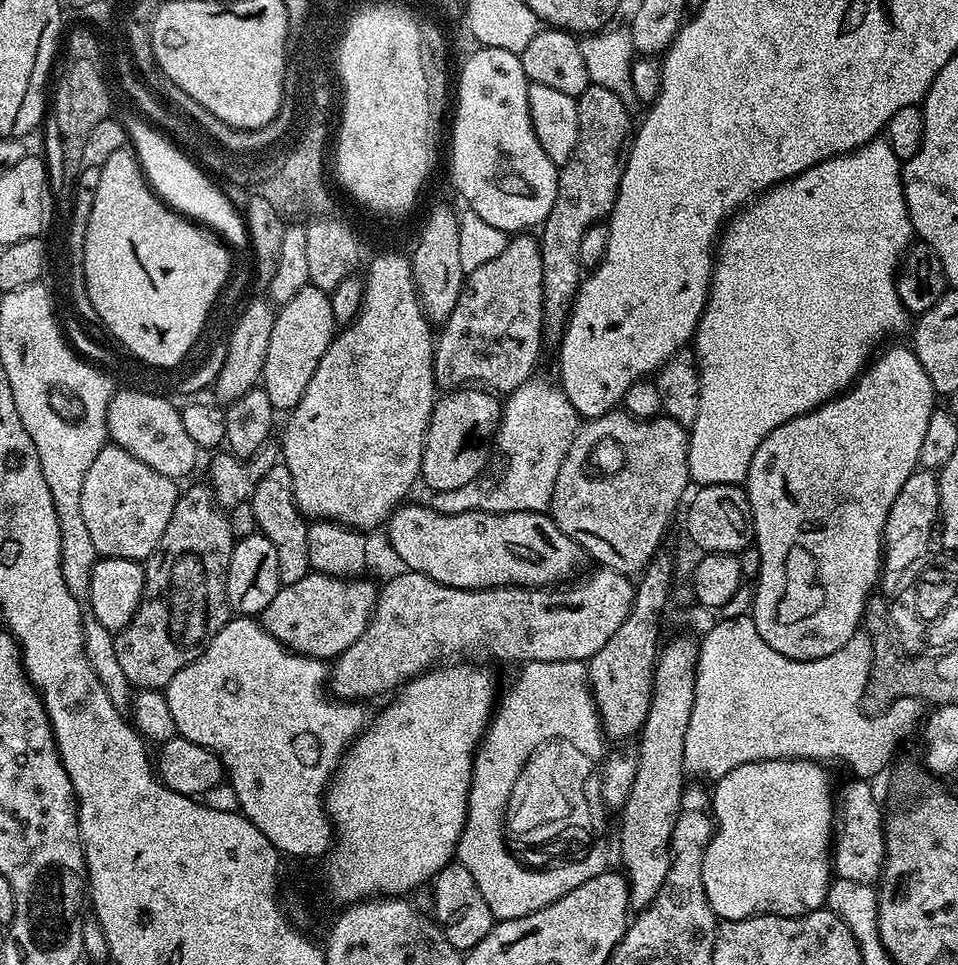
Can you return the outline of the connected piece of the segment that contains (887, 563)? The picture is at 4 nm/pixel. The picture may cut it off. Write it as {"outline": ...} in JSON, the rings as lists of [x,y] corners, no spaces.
{"outline":[[[917,470],[906,478],[898,498],[894,498],[894,506],[890,506],[890,514],[884,527],[884,555],[878,588],[885,597],[895,598],[906,590],[919,573],[926,567],[924,559],[928,556],[928,543],[932,540],[932,527],[937,527],[940,515],[940,485],[937,473],[932,470]]]}

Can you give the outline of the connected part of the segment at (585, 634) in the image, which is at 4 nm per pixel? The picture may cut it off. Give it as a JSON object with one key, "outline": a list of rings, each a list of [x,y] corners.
{"outline":[[[612,568],[595,569],[595,573],[588,578],[561,585],[553,588],[483,588],[482,590],[462,590],[454,586],[442,586],[442,582],[434,582],[434,578],[426,578],[426,574],[400,570],[393,580],[388,580],[379,589],[376,598],[376,608],[372,612],[370,622],[366,630],[362,630],[362,638],[350,646],[341,656],[337,656],[330,668],[330,692],[333,697],[349,702],[366,702],[370,696],[380,696],[383,692],[392,694],[401,686],[413,680],[415,676],[421,676],[433,666],[443,665],[445,662],[488,662],[484,660],[520,660],[519,662],[546,661],[588,661],[601,648],[606,646],[611,635],[625,622],[633,604],[635,583],[623,572],[614,571]]]}

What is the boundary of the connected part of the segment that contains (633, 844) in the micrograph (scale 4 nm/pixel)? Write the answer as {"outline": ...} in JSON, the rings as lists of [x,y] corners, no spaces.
{"outline":[[[694,639],[676,640],[673,644],[665,643],[659,649],[656,669],[654,670],[654,690],[646,722],[640,727],[638,741],[640,748],[635,751],[638,758],[638,778],[634,778],[634,787],[630,789],[630,798],[626,798],[624,807],[619,809],[620,816],[620,860],[622,871],[628,877],[628,902],[633,909],[639,910],[650,906],[666,882],[666,874],[672,861],[672,835],[674,822],[678,822],[682,794],[686,787],[686,769],[684,751],[686,750],[686,726],[690,726],[690,710],[694,710],[694,684],[696,667],[700,657],[700,645]]]}

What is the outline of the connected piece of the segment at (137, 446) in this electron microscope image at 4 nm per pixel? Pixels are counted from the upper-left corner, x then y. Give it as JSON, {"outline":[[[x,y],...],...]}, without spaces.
{"outline":[[[120,390],[120,399],[112,397],[108,403],[108,434],[111,443],[146,462],[150,470],[158,470],[158,474],[166,474],[172,480],[179,481],[180,476],[188,476],[196,468],[196,443],[182,427],[180,408],[166,398],[155,400],[149,395],[127,395]]]}

